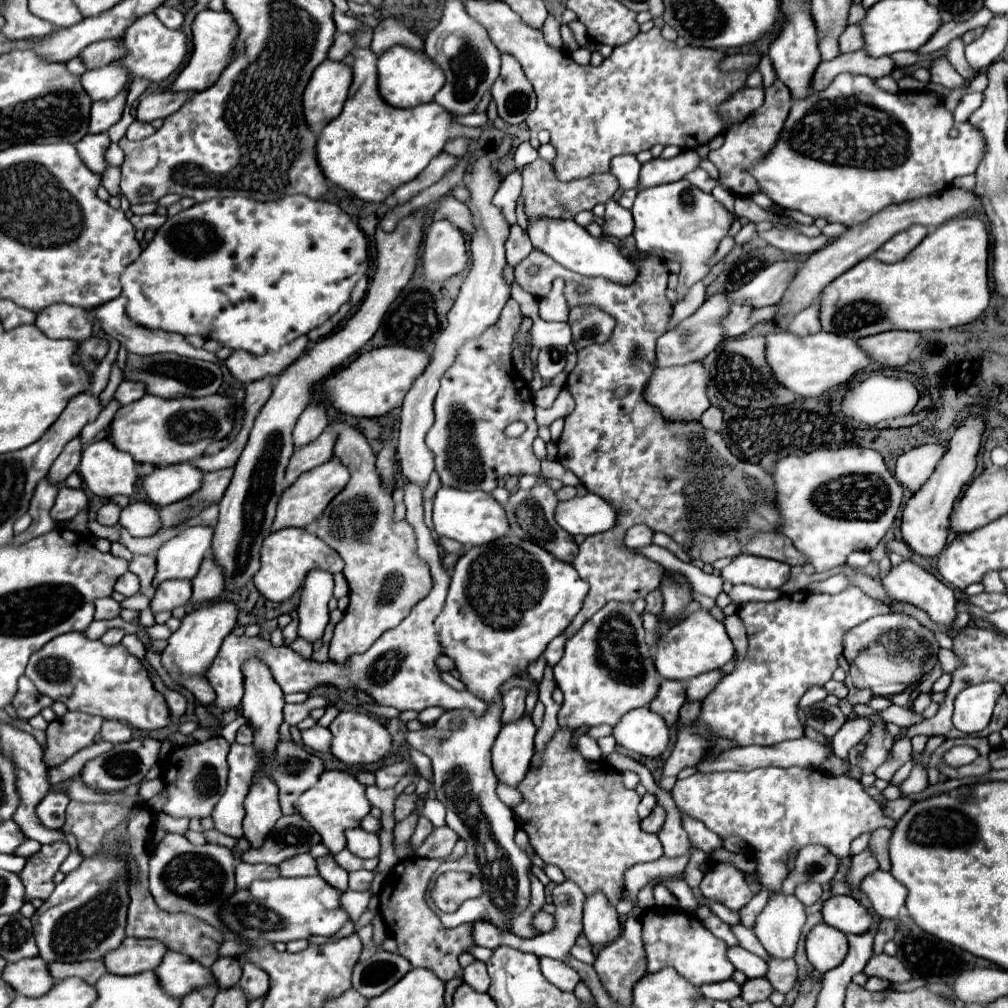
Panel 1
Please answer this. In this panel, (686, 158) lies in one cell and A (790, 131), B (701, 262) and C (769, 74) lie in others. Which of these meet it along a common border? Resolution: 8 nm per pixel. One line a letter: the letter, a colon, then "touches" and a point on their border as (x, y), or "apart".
A: apart
B: touches (661, 183)
C: apart

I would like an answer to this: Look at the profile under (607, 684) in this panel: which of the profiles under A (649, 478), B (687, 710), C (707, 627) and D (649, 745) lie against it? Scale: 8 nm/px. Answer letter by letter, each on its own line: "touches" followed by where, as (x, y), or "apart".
A: touches (596, 612)
B: apart
C: touches (654, 662)
D: touches (630, 711)

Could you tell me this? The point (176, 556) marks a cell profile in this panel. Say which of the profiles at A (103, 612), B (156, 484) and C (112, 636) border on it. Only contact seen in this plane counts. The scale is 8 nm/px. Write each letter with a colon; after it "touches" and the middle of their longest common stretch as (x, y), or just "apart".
A: apart
B: apart
C: apart

